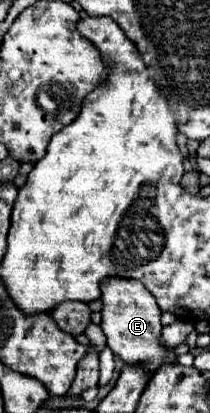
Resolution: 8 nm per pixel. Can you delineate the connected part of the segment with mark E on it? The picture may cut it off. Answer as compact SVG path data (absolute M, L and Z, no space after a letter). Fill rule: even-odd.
M106 277L100 285L102 289L102 331L106 335L106 345L112 353L120 355L122 361L132 365L144 365L148 371L156 371L165 361L166 351L162 347L162 312L150 291L136 279L124 277Z

